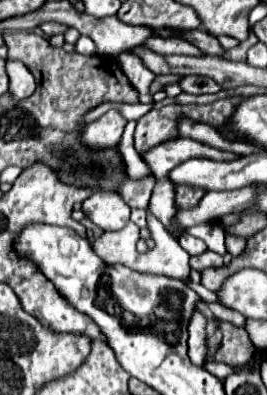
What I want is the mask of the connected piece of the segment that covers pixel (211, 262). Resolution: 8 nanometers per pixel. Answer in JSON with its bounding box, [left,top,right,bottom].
[190,254,222,272]

